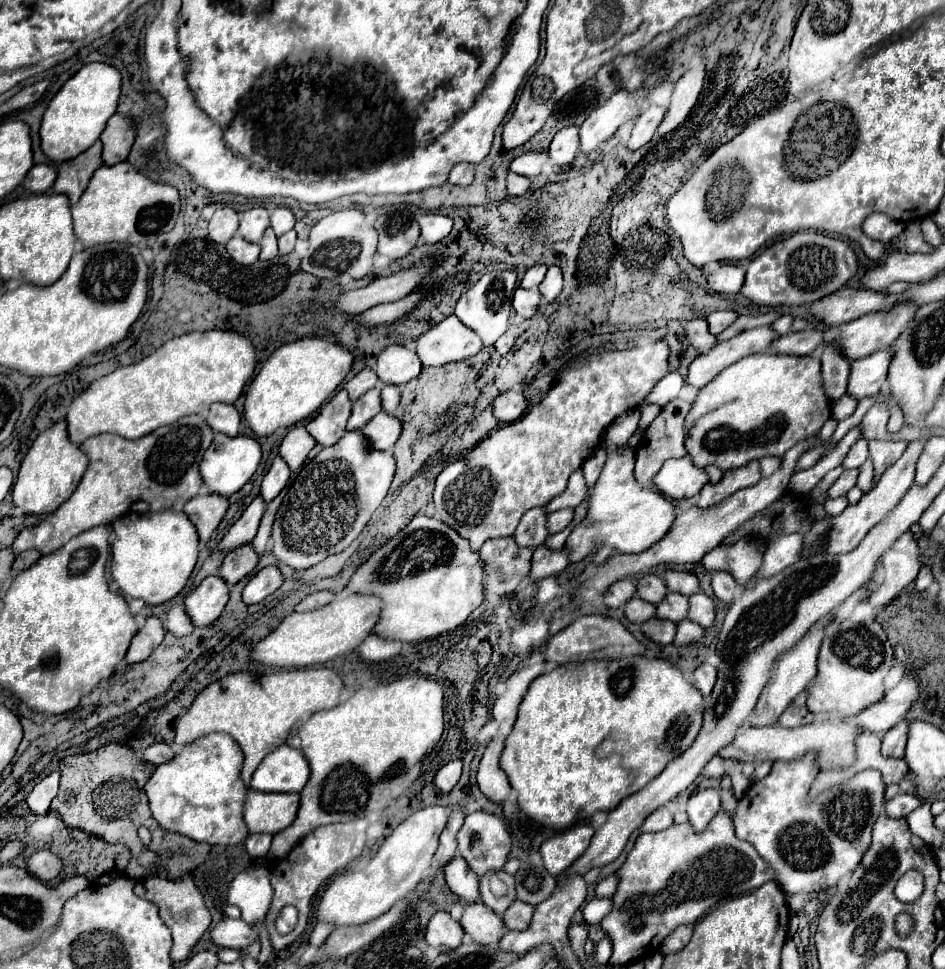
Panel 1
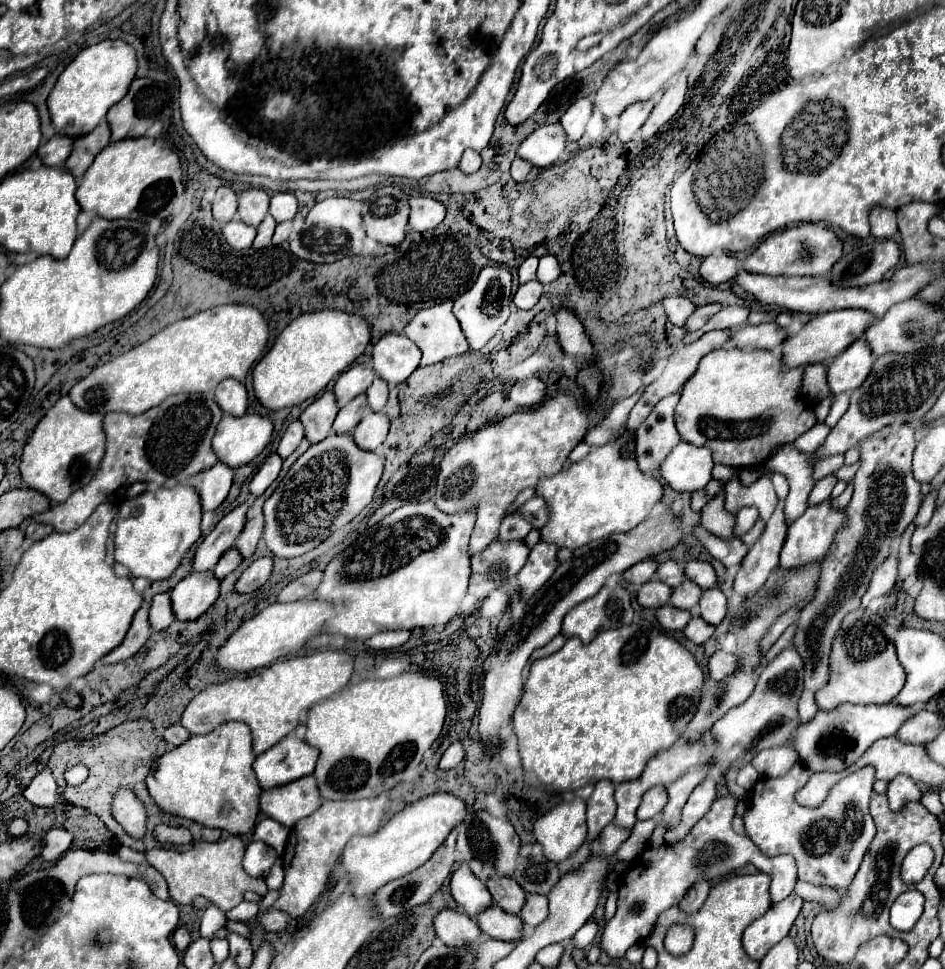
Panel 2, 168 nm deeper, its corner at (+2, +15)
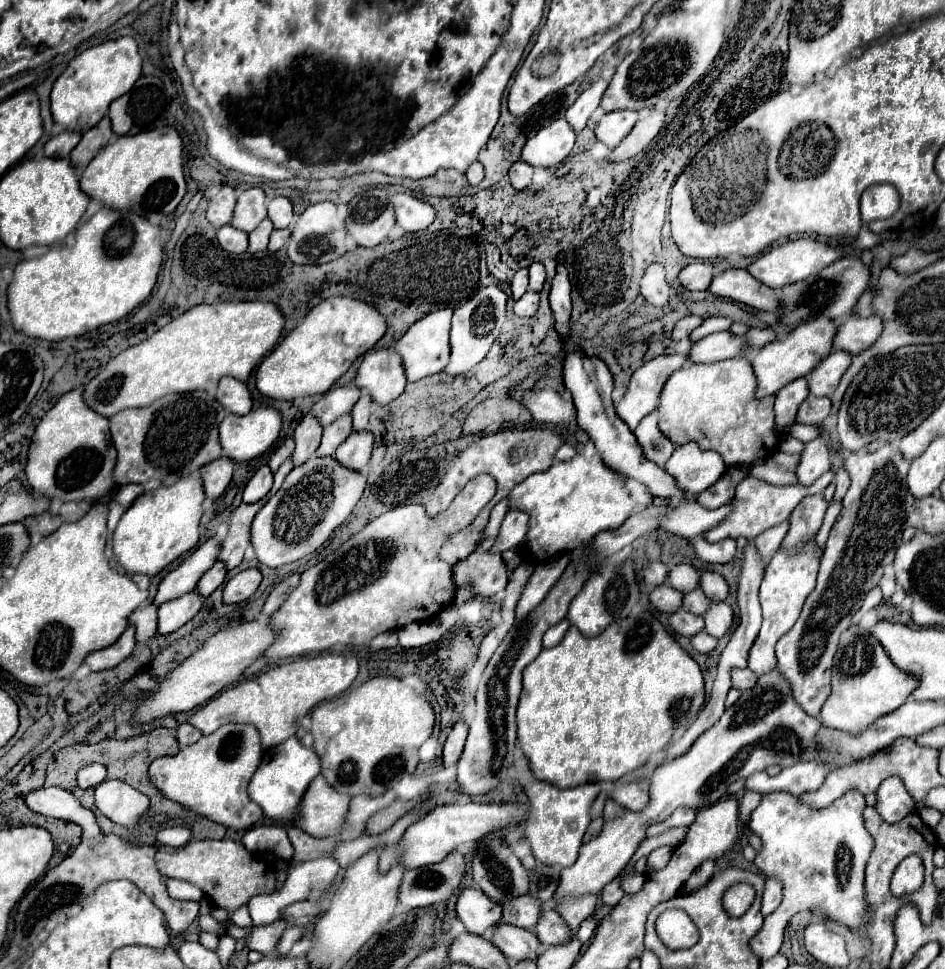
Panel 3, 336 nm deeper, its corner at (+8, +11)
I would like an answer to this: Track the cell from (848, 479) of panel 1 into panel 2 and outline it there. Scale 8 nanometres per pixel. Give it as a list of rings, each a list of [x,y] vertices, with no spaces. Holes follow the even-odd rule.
[[[826,475],[824,479],[820,479],[820,481],[816,483],[816,487],[812,489],[810,497],[808,497],[808,505],[814,507],[814,505],[820,505],[820,503],[828,501],[828,499],[830,499],[830,493],[832,493],[832,489],[834,489],[834,485],[836,485],[836,481],[838,481],[838,479],[836,479],[834,475]]]

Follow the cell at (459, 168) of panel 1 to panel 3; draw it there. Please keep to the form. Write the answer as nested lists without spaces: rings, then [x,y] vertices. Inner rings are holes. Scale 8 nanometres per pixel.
[[[476,161],[472,163],[468,169],[466,169],[466,179],[470,185],[478,185],[482,179],[484,179],[484,167]]]

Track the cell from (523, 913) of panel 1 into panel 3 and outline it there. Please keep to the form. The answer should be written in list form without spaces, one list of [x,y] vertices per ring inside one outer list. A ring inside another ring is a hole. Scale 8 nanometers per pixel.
[[[550,905],[540,911],[540,921],[534,925],[534,933],[542,945],[560,945],[568,941],[568,925]]]

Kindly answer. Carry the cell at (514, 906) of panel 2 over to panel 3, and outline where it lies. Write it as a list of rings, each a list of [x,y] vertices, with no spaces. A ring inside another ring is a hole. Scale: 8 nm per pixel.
[[[524,895],[524,897],[514,897],[512,901],[504,901],[504,905],[500,907],[502,907],[502,919],[506,923],[524,927],[524,929],[532,929],[538,921],[542,901],[530,895]]]

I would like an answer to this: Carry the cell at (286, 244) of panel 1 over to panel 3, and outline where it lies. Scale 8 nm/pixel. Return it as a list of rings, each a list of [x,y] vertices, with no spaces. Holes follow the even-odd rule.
[[[274,229],[272,235],[270,235],[270,245],[268,245],[268,251],[278,251],[284,247],[284,243],[288,241],[290,237],[290,229]]]

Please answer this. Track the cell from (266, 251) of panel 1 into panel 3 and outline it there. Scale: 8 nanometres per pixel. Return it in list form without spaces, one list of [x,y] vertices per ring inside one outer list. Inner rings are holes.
[[[264,219],[248,237],[250,237],[250,247],[248,247],[248,251],[250,253],[256,253],[256,251],[266,251],[266,247],[268,247],[268,237],[270,237],[270,233],[272,233],[272,221],[270,219]]]

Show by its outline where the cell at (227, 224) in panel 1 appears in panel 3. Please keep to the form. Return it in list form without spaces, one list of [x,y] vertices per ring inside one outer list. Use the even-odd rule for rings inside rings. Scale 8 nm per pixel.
[[[222,187],[220,193],[210,201],[208,205],[208,211],[206,211],[206,217],[208,221],[218,229],[222,225],[228,225],[232,221],[232,213],[234,213],[234,205],[236,205],[236,189],[232,187]]]

